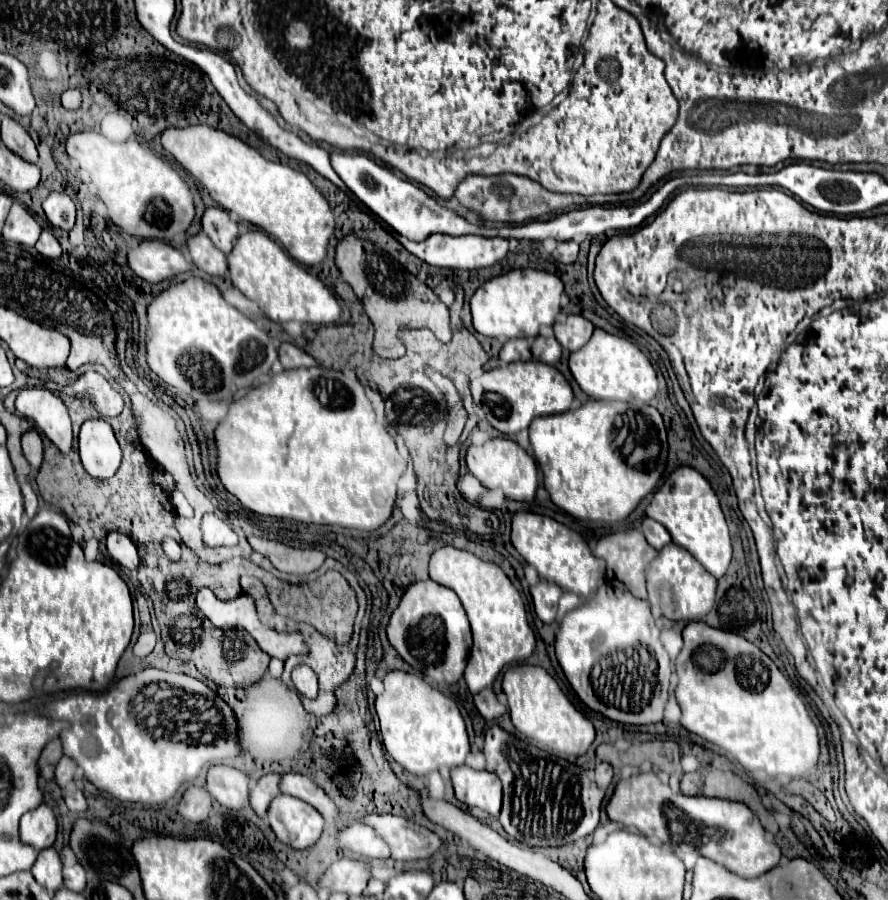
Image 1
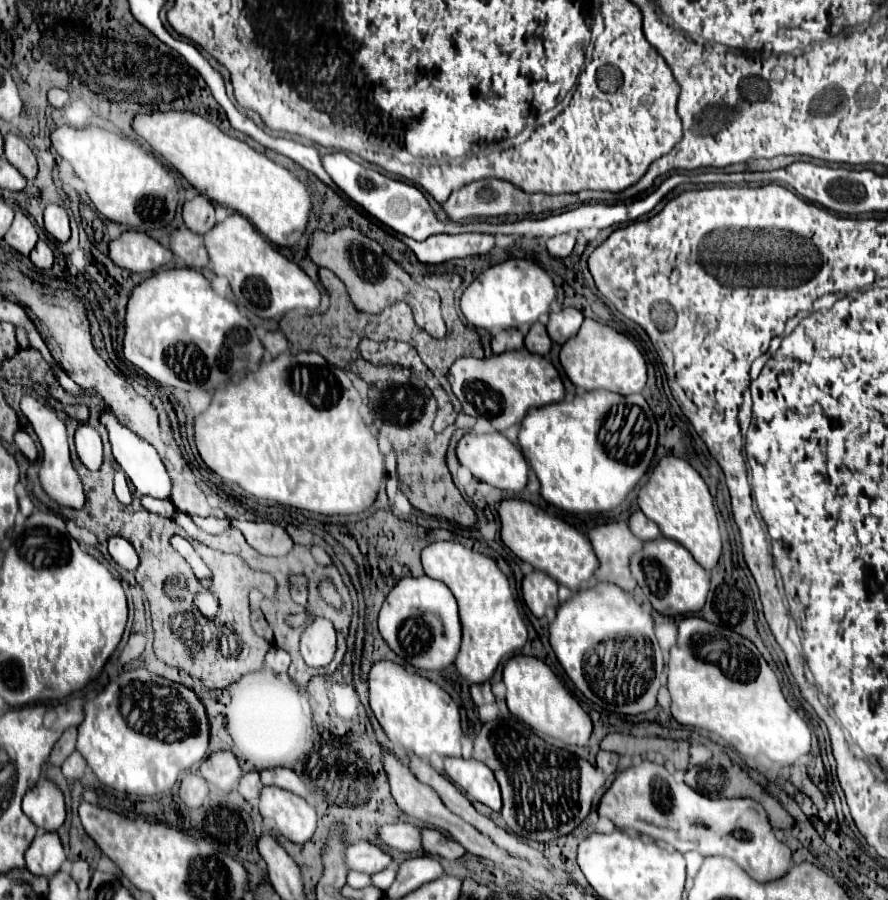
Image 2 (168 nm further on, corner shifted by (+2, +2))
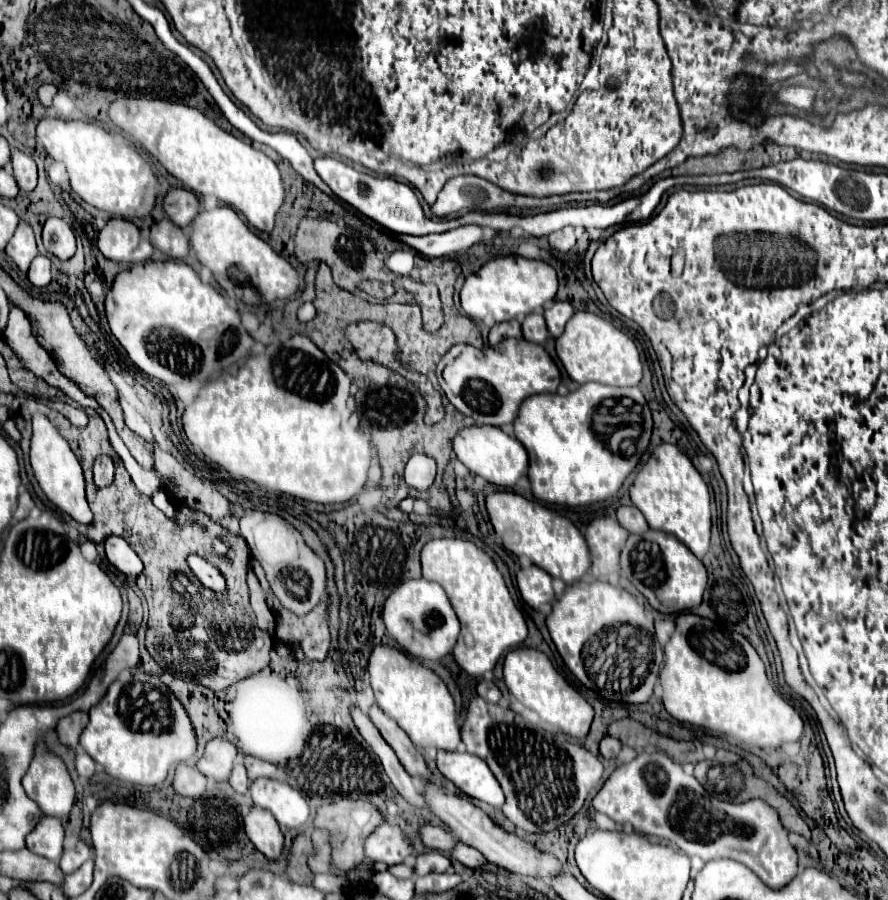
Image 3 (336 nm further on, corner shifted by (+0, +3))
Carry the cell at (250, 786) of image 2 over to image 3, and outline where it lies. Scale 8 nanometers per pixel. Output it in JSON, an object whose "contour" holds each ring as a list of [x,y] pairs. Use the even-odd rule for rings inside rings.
{"contour":[[[236,764],[236,768],[232,770],[232,776],[230,776],[230,784],[240,794],[246,794],[250,790],[250,778],[246,774],[244,764]]]}

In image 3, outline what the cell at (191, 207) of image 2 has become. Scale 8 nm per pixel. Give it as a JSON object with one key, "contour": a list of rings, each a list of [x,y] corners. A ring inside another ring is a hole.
{"contour":[[[172,188],[168,196],[164,198],[164,212],[168,214],[170,220],[174,220],[184,232],[192,226],[194,218],[200,212],[200,200],[196,198],[194,192],[182,190],[182,188]]]}

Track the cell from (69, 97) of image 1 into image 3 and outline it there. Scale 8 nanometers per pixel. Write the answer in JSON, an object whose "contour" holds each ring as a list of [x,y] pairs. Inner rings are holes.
{"contour":[[[44,84],[44,86],[40,86],[40,90],[38,90],[38,98],[40,98],[40,102],[42,102],[44,106],[52,106],[52,98],[56,96],[56,92],[58,92],[56,86]]]}

